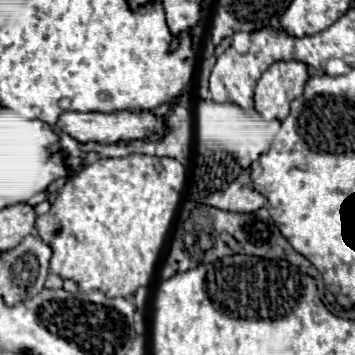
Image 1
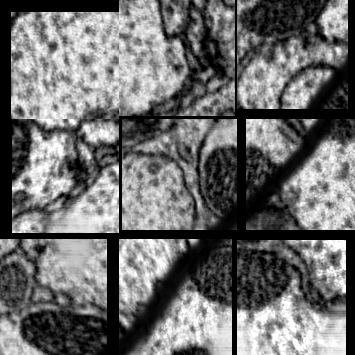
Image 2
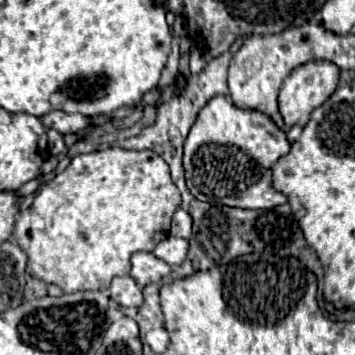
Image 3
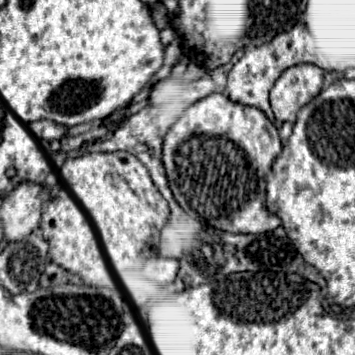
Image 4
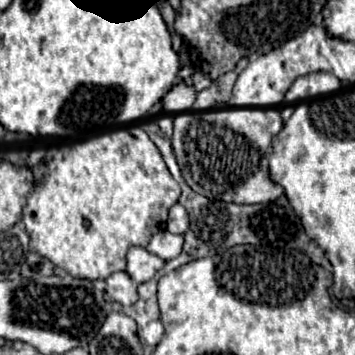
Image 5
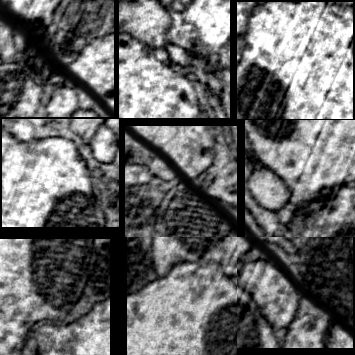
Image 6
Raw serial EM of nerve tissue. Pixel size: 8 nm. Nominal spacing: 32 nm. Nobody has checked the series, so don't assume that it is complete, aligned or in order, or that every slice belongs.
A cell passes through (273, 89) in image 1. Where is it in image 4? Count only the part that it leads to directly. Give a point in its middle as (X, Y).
(297, 86)

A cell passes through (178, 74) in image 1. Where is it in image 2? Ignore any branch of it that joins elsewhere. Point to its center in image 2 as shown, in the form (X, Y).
(89, 59)

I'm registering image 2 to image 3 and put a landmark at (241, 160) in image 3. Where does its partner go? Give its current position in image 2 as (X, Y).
(263, 166)

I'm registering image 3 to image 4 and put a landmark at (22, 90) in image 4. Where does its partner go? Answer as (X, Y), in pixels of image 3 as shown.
(25, 85)

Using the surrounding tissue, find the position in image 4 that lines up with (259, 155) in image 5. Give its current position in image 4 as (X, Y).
(258, 177)

